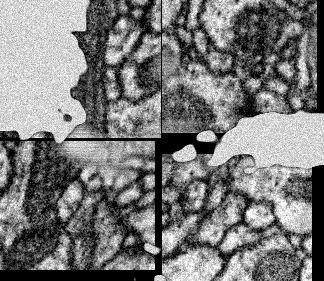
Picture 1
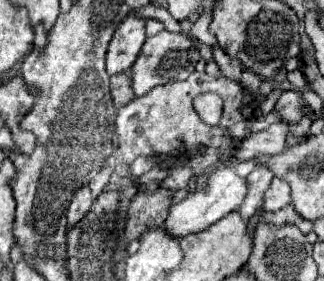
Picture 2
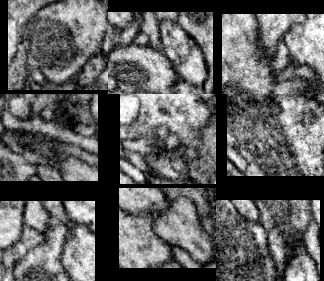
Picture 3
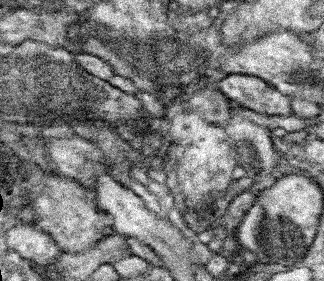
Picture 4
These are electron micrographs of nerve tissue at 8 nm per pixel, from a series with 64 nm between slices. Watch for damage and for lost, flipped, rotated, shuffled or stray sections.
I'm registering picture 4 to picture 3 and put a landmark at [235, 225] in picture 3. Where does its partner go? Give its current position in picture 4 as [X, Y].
[75, 78]

